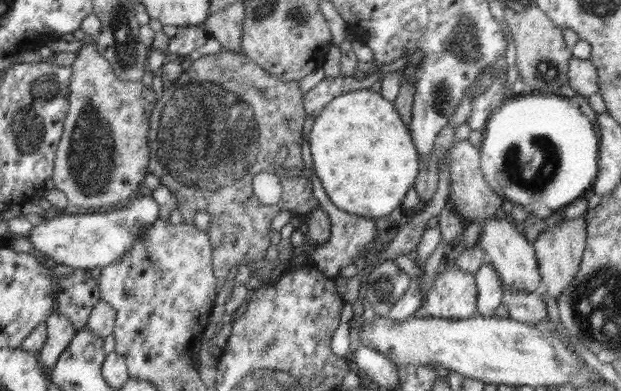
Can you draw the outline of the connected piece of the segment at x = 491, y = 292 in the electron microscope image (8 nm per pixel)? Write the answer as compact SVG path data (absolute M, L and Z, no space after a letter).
M488 260L484 261L474 276L477 285L477 314L492 317L496 308L501 304L503 281Z

